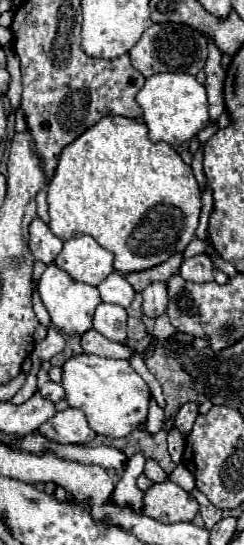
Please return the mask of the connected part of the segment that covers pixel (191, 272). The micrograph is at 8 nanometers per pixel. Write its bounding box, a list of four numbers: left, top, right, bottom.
[181,253,213,283]

